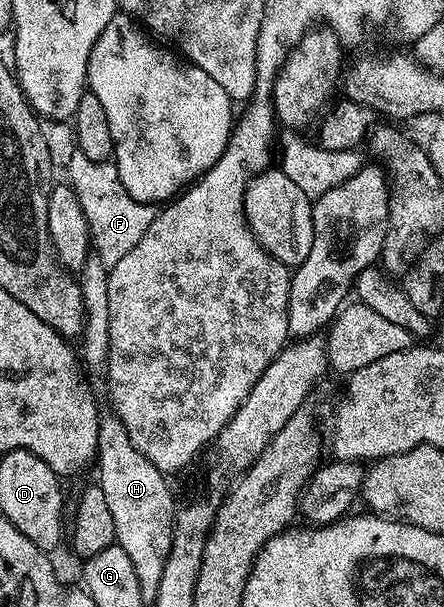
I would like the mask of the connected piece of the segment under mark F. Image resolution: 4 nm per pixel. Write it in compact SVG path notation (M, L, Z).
M72 151L67 166L68 181L77 194L80 206L87 216L91 244L95 254L114 266L143 238L156 214L150 203L136 201L123 186L117 166L112 162L95 161L81 151Z

